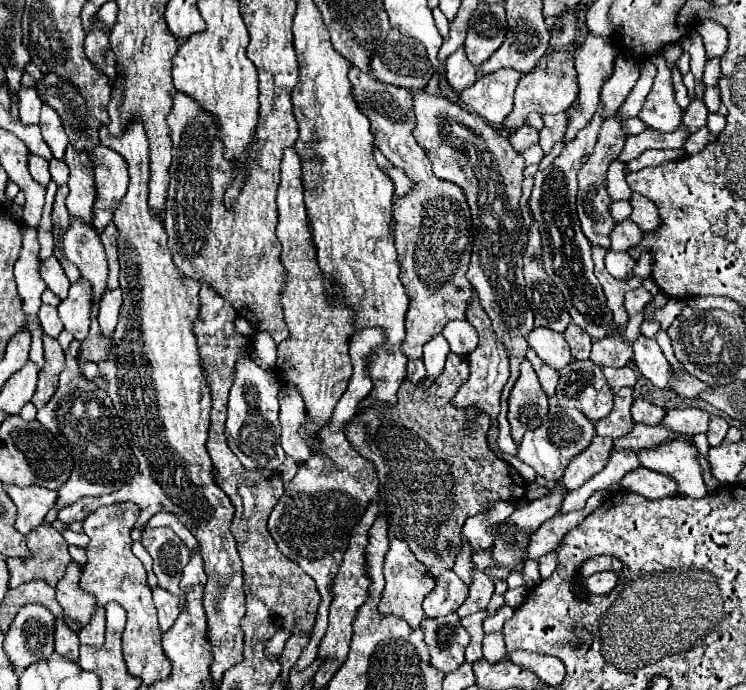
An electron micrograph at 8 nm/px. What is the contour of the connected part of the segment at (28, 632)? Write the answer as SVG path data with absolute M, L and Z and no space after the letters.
M26 605L10 623L4 651L12 667L22 673L32 661L44 661L54 651L54 615L42 605Z

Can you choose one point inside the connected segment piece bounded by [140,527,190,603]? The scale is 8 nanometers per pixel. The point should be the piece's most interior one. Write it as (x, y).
(170, 555)

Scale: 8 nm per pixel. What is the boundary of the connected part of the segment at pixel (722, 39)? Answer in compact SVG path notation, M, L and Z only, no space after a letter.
M702 21L700 27L698 27L698 33L702 35L704 39L704 45L706 45L706 53L708 53L708 59L712 57L722 57L728 49L728 33L726 29L716 23L716 21Z

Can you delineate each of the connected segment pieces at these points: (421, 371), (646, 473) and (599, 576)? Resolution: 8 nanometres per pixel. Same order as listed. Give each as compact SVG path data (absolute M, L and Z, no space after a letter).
M422 359L408 361L408 381L412 381L412 383L418 383L418 381L420 381L424 375L426 375L426 369L424 369L424 363L422 363Z
M644 467L626 473L622 477L622 487L640 493L648 499L660 499L676 493L676 481L672 481L672 477L664 477L664 473L652 473L650 469Z
M610 571L594 573L592 577L586 579L586 589L592 595L606 595L616 585L616 581L618 581L618 575L616 573L610 573Z

